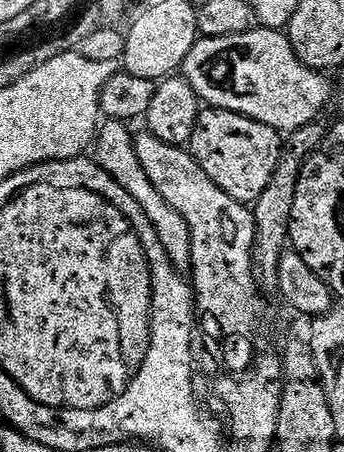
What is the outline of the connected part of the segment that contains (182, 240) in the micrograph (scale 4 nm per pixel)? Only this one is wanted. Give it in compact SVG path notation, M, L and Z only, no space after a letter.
M115 121L105 122L99 128L94 140L96 163L102 165L102 169L106 169L106 173L110 173L110 177L114 177L114 181L118 181L118 185L122 185L134 197L134 201L138 201L138 205L142 205L142 213L150 217L150 222L162 241L162 249L166 249L166 257L176 266L177 271L187 272L192 265L190 229L186 221L182 221L182 213L178 213L178 209L171 205L166 205L166 197L162 197L162 193L150 185L150 177L146 177L146 169L142 169L142 161L138 161L133 132L128 132L128 129L130 127L127 122Z

